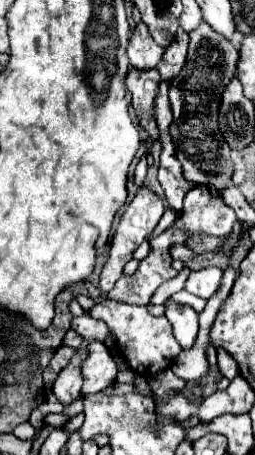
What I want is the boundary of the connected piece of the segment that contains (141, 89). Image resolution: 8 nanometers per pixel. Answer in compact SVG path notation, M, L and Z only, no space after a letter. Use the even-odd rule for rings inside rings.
M132 68L126 76L126 88L132 96L132 106L140 118L140 124L150 132L154 140L158 140L158 128L150 114L150 108L154 106L158 84L160 84L160 74L156 68L154 70Z

